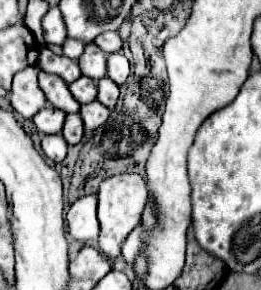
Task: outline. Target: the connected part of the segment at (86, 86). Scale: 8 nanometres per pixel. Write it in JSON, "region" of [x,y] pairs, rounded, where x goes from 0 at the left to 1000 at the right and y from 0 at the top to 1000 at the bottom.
{"region":[[[310,262],[280,290],[264,290],[264,310],[303,345],[303,359],[341,359],[372,338],[372,290],[333,262]]]}

